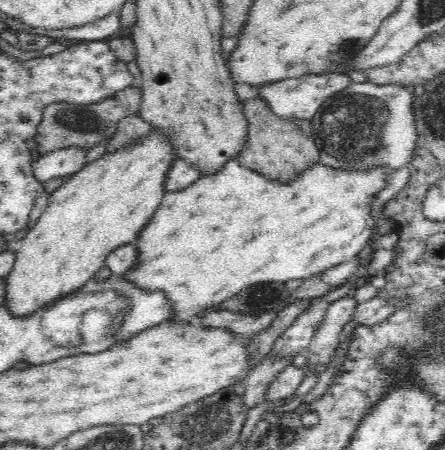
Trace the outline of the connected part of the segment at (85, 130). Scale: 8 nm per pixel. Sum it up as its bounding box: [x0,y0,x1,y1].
[34,85,142,154]

